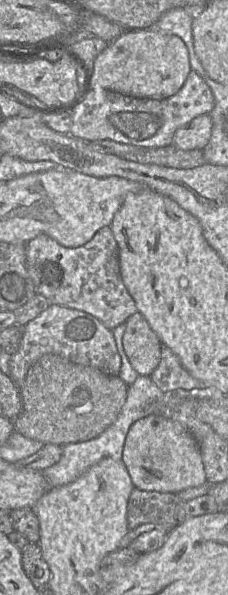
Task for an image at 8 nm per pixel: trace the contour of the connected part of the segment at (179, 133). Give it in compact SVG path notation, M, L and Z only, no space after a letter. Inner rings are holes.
M200 115L176 130L172 144L182 150L203 150L210 140L211 131L210 115Z

